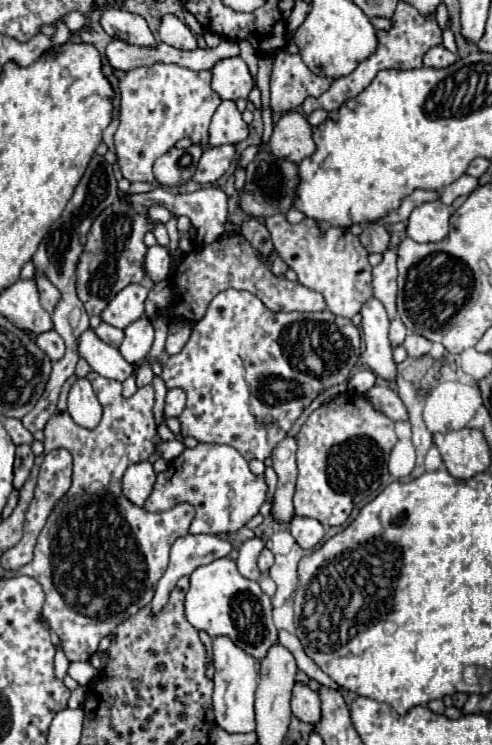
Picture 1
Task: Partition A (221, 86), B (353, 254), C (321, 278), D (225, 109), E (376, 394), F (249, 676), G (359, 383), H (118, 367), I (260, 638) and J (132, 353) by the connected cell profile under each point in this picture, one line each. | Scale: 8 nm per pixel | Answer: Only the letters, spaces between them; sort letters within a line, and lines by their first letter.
A
B C
D
E
F
G
H
I
J

